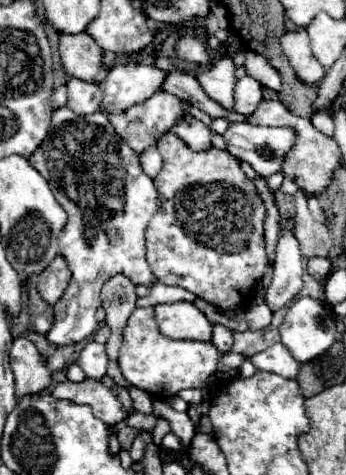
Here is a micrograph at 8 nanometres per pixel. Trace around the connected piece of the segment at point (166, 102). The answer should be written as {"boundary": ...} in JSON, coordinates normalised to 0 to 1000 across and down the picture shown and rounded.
{"boundary":[[[451,192],[451,200],[439,200],[434,208],[422,208],[416,217],[399,217],[353,238],[306,238],[312,255],[324,259],[324,267],[335,272],[335,280],[393,318],[410,322],[422,309],[445,305],[491,267],[497,259],[509,259],[514,246],[526,246],[526,213],[480,192]]]}

